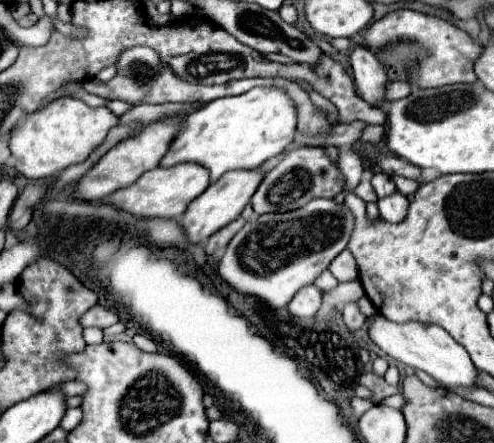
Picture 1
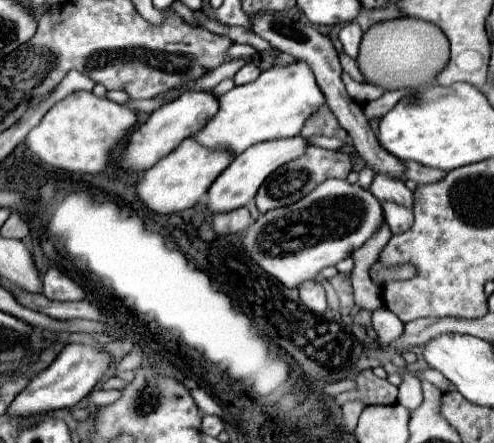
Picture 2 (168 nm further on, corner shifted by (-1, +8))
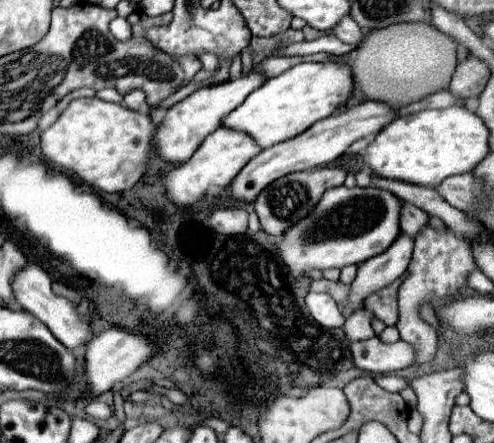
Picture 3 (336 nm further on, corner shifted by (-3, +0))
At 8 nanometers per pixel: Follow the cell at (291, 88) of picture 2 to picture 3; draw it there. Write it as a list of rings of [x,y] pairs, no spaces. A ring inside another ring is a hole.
[[[337,60],[327,62],[305,62],[297,64],[283,74],[269,78],[261,88],[253,90],[241,106],[237,106],[229,116],[225,116],[223,126],[233,130],[243,130],[261,148],[269,148],[271,144],[279,144],[283,140],[295,138],[315,122],[331,116],[337,108],[341,108],[353,92],[353,74],[351,66]]]

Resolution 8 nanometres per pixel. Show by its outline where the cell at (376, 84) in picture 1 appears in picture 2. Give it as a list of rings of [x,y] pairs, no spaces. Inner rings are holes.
[[[349,22],[347,26],[343,26],[339,30],[339,40],[343,44],[343,52],[351,58],[357,58],[357,52],[359,52],[359,46],[361,46],[361,36],[363,36],[363,30],[359,28],[357,22]]]

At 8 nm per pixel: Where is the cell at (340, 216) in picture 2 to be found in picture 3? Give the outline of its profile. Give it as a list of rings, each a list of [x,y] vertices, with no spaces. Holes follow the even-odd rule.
[[[337,186],[329,188],[319,206],[311,216],[291,226],[281,238],[277,252],[289,272],[299,278],[307,274],[311,268],[327,270],[327,268],[343,268],[347,264],[361,264],[381,252],[385,252],[399,236],[399,208],[401,200],[383,190],[383,188],[347,188]],[[343,220],[351,220],[351,224],[343,224]]]

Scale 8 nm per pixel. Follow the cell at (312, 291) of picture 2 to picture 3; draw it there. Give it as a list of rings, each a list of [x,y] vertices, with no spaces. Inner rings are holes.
[[[309,292],[307,294],[307,308],[311,312],[311,316],[323,326],[323,328],[337,328],[343,326],[345,318],[339,312],[335,300],[329,294],[317,294],[317,292]]]

